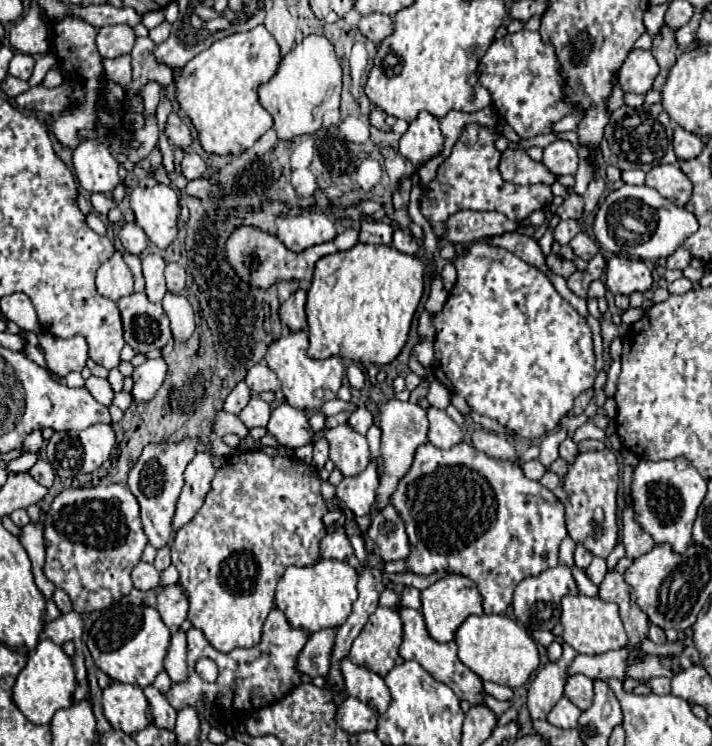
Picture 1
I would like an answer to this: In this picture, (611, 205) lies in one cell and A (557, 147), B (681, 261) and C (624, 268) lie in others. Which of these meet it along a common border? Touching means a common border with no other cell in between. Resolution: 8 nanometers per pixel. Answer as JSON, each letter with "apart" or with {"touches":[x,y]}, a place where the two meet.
{"A":"apart","B":{"touches":[674,251]},"C":{"touches":[630,258]}}

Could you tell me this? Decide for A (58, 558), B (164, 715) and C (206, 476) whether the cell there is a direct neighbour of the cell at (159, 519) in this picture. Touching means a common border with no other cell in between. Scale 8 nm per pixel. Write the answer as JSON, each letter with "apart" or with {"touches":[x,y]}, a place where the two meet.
{"A":{"touches":[139,512]},"B":"apart","C":{"touches":[184,485]}}

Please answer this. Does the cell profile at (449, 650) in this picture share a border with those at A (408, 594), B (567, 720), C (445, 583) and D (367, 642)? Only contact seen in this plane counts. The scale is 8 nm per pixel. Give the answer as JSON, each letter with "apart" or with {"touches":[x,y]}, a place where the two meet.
{"A":{"touches":[409,607]},"B":"apart","C":{"touches":[429,633]},"D":{"touches":[402,629]}}

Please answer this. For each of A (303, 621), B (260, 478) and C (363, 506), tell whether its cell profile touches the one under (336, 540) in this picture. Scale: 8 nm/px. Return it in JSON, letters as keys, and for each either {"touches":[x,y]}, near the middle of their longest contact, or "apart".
{"A":{"touches":[333,558]},"B":{"touches":[320,544]},"C":"apart"}

